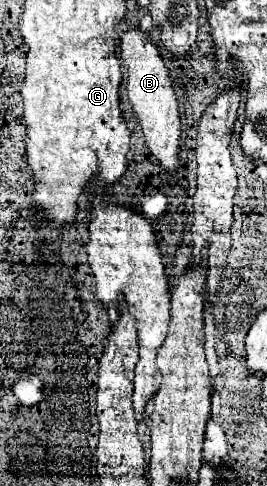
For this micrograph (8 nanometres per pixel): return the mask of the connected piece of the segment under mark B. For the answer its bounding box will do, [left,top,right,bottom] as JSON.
[120,27,180,171]

